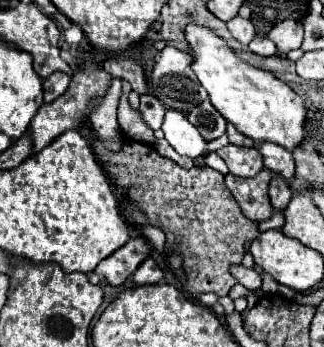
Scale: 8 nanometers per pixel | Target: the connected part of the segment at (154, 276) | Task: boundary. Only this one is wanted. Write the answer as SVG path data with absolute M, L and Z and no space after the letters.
M147 257L139 267L137 267L137 271L135 271L135 275L133 275L133 281L137 283L137 285L153 285L153 283L159 283L163 279L163 271L159 269L159 265L151 259L151 257Z

